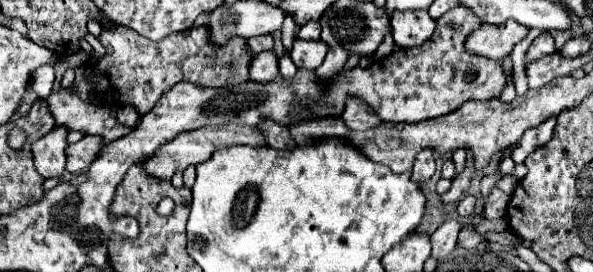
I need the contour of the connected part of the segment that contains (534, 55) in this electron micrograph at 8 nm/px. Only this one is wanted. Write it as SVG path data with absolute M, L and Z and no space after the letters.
M543 31L533 43L531 43L531 49L527 53L527 63L529 61L537 61L541 57L547 57L547 55L553 55L555 53L555 43L553 43L553 37L549 31Z

